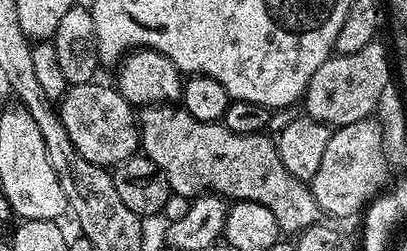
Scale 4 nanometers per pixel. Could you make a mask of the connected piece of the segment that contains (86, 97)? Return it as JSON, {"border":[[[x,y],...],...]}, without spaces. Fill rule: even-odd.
{"border":[[[99,81],[88,85],[70,85],[66,88],[65,96],[60,98],[59,105],[61,125],[67,129],[71,143],[75,145],[76,151],[79,151],[83,159],[103,168],[110,168],[116,167],[119,162],[126,161],[138,152],[140,128],[134,108],[114,86],[107,87],[99,84]]]}

